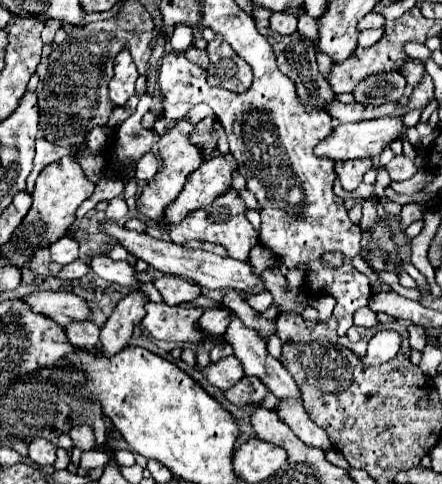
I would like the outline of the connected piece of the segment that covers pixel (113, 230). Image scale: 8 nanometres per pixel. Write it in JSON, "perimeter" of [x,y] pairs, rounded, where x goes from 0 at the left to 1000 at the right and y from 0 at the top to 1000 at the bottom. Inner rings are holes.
{"perimeter":[[[235,459],[231,463],[231,479],[262,496],[271,508],[281,508],[303,533],[317,533],[326,537],[330,545],[339,545],[344,554],[371,562],[371,566],[389,566],[389,570],[412,570],[412,574],[425,574],[434,583],[443,583],[448,591],[457,595],[471,595],[471,599],[538,599],[538,603],[552,603],[557,612],[566,607],[588,607],[602,599],[602,587],[597,579],[588,574],[588,566],[579,566],[566,550],[566,541],[538,541],[529,533],[502,533],[502,529],[489,529],[480,521],[462,521],[462,517],[434,517],[434,512],[421,512],[421,508],[407,508],[407,504],[394,504],[394,500],[376,500],[376,496],[353,496],[344,488],[335,488],[330,479],[299,479],[299,475],[285,475],[281,467],[262,463],[262,459]]]}

